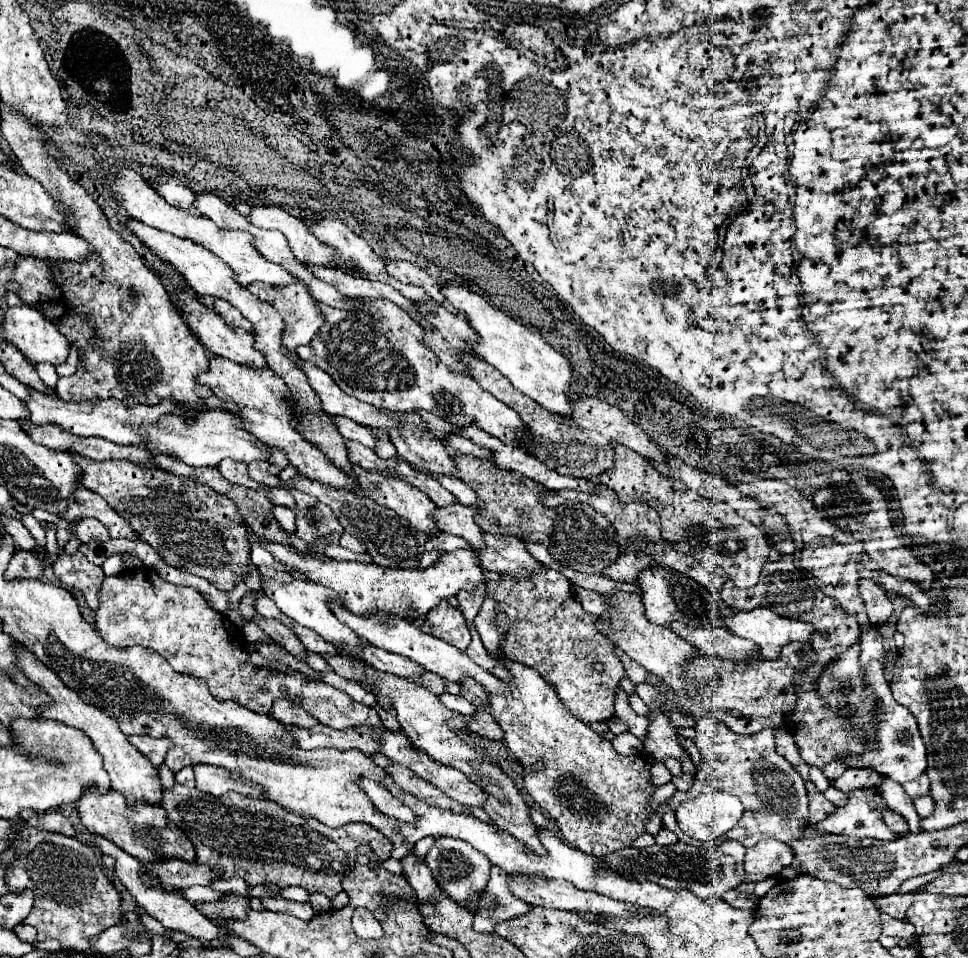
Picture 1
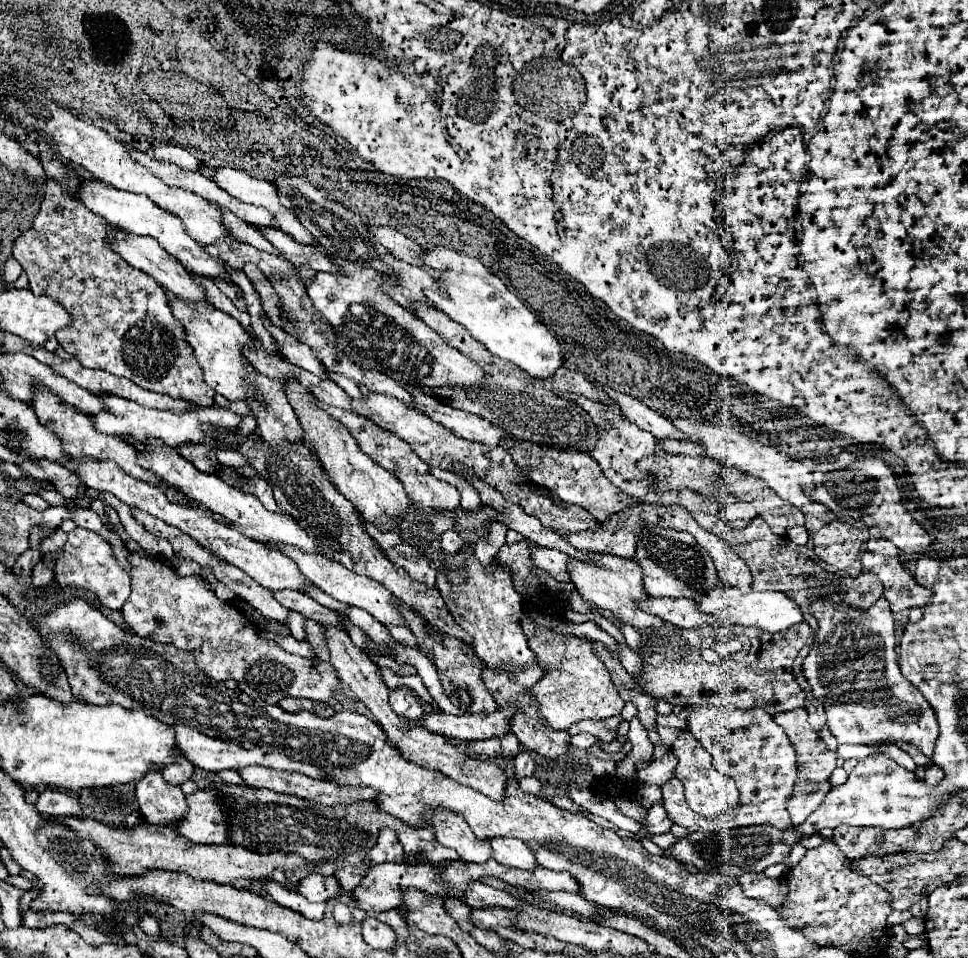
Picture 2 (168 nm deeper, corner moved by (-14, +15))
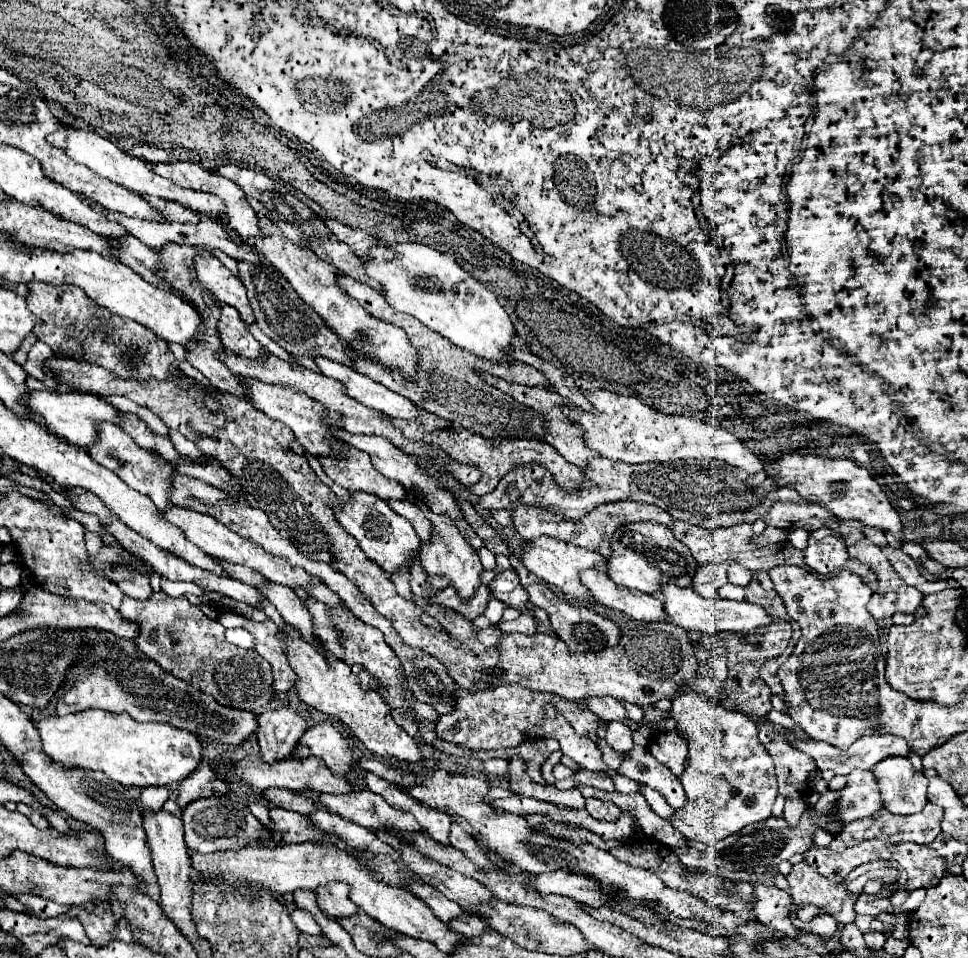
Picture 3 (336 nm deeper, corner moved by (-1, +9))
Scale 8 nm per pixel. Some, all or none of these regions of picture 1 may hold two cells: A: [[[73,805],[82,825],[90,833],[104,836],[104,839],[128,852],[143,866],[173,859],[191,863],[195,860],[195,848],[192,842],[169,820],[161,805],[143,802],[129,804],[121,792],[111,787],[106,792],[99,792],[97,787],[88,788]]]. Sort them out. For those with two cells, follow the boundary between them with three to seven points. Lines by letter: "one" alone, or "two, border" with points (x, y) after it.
A: one

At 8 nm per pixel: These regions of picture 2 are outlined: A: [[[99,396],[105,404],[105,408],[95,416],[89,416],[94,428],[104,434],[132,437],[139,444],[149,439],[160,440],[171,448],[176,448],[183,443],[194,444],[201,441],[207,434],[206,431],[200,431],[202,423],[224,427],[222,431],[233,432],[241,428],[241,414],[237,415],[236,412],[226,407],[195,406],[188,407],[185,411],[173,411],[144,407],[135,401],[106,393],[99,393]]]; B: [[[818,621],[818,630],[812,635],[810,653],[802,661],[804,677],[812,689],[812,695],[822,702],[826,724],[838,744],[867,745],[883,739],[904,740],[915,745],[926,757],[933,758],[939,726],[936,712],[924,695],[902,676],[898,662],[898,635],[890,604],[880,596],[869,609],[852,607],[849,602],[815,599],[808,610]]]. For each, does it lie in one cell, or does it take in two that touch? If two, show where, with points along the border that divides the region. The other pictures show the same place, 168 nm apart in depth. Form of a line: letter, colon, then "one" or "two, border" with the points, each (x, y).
A: one
B: one

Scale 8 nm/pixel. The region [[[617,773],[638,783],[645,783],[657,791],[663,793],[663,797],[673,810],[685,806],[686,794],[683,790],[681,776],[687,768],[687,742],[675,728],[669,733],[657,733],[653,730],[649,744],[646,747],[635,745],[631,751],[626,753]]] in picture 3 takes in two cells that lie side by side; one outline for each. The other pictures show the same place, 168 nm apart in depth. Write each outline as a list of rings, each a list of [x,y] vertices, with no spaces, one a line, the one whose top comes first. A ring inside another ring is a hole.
[[[675,728],[669,733],[653,730],[646,748],[658,763],[671,770],[673,776],[681,778],[681,773],[687,768],[687,742]]]
[[[635,745],[626,755],[617,769],[619,775],[661,791],[673,810],[685,806],[686,794],[681,778],[673,776],[671,770],[658,763],[646,747]]]

